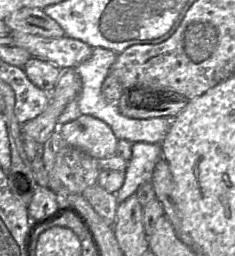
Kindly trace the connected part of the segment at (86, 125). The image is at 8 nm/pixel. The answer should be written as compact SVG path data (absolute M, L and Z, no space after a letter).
M81 114L77 119L59 125L58 130L69 144L98 160L117 154L117 137L108 124L96 117Z

